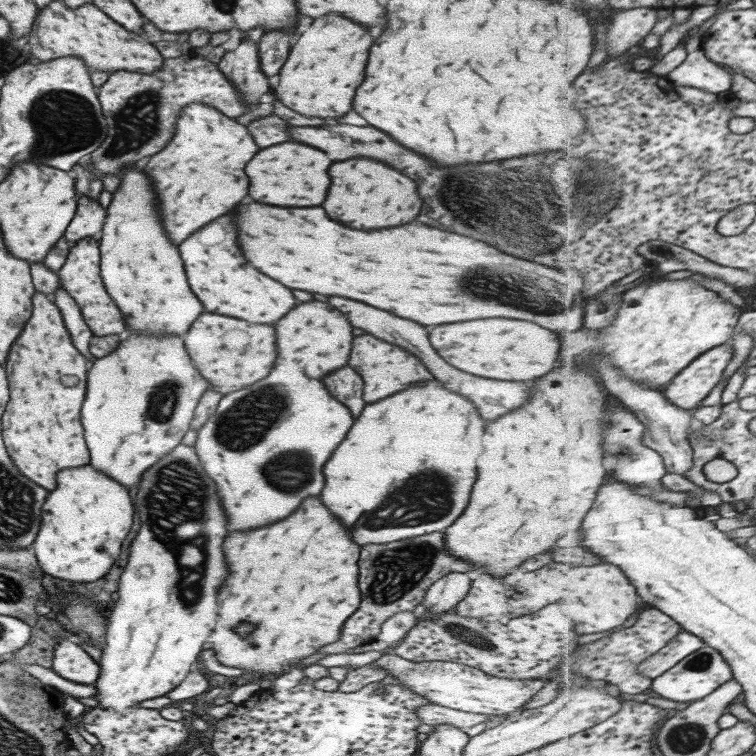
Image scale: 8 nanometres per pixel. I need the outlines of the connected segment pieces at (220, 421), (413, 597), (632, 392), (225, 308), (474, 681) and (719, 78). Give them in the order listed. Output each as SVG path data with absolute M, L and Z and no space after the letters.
M263 380L224 394L213 414L196 430L194 449L205 474L217 484L219 502L229 520L227 530L271 524L295 510L301 498L319 494L323 463L353 424L349 413L323 390L323 402L295 418L287 414L287 402L275 390L271 398L271 386Z
M443 532L425 533L413 538L383 543L383 544L366 544L360 547L359 554L359 578L357 578L357 586L360 592L360 603L357 610L343 621L341 626L341 634L333 644L327 644L323 648L319 648L321 654L340 654L345 651L361 646L375 639L379 635L381 623L387 618L397 614L397 612L412 611L416 604L422 602L427 589L438 578L445 576L448 572L473 572L477 567L462 561L461 559L451 556L446 551L444 545Z
M604 357L594 358L607 388L613 392L621 402L636 414L636 417L645 425L643 442L645 446L657 450L664 458L666 469L669 473L682 474L687 476L688 472L694 467L694 448L690 443L689 429L696 425L692 411L685 410L673 404L665 391L652 389L636 380L633 380L623 369L611 364L611 359Z
M231 208L229 214L215 218L215 222L209 222L201 230L195 230L195 234L187 236L179 244L179 256L183 260L189 288L207 312L233 316L247 322L273 324L295 306L295 298L291 296L289 288L267 278L265 274L259 274L259 270L251 268L243 258L237 246L233 210L235 208Z
M383 654L373 663L383 669L394 682L439 706L487 716L507 716L521 712L524 705L541 688L543 682L534 679L515 680L484 674L469 666L451 662L409 662L393 654Z
M703 50L688 53L688 57L685 62L672 70L666 75L671 79L671 82L675 82L677 86L692 86L701 90L713 93L719 96L722 92L730 92L734 83L734 73L723 65L717 64L714 60L711 60Z

